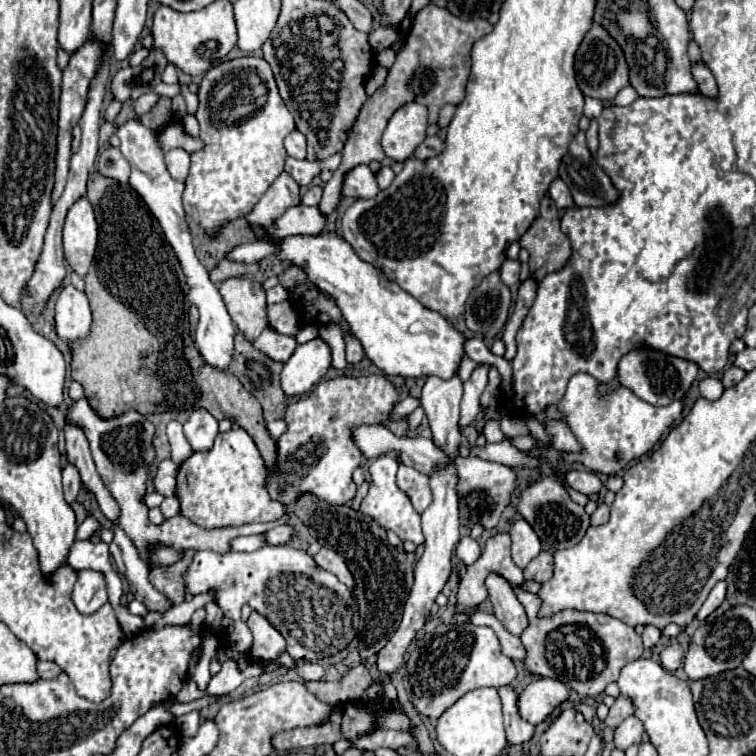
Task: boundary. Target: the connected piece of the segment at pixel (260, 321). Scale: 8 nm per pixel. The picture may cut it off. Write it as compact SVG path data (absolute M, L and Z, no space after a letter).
M230 278L220 284L220 294L232 316L232 322L244 334L248 342L268 326L266 318L266 294L260 284L246 278Z

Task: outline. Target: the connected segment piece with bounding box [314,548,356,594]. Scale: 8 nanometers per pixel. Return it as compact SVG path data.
M322 548L316 556L314 556L316 564L328 572L332 572L340 582L344 582L348 588L352 588L352 594L354 594L354 588L356 588L356 582L352 580L352 572L348 570L348 566L344 564L344 558L340 554L336 554L334 550L328 550L328 548Z

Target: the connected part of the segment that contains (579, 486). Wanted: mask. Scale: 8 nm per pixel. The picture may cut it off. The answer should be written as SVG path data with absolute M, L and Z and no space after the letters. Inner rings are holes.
M576 470L566 472L566 482L574 490L578 490L578 492L582 492L586 496L598 494L600 488L602 488L602 482L600 482L598 474L594 474L594 472L576 472Z

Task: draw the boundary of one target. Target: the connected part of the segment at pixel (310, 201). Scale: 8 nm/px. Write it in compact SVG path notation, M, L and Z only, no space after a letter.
M310 186L308 192L302 198L302 204L306 204L306 206L318 206L320 200L322 200L322 188L320 186Z

